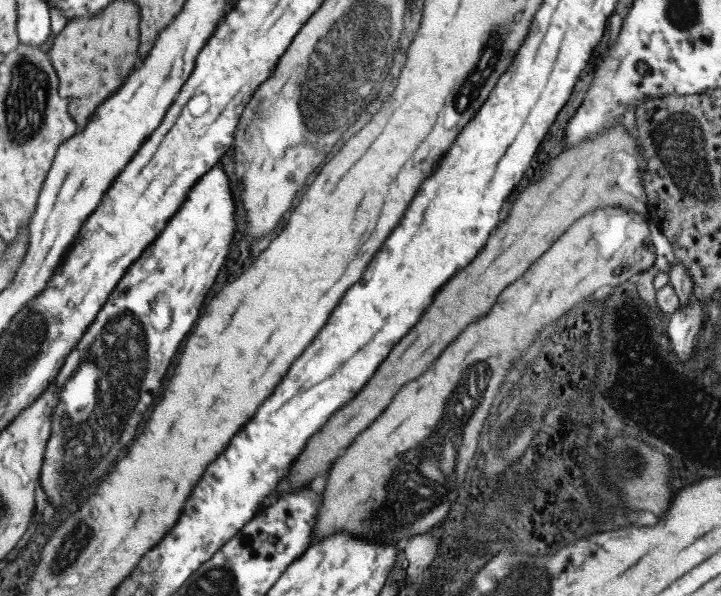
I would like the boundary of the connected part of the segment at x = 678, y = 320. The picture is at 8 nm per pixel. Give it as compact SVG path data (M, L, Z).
M691 292L691 299L687 305L679 306L679 309L671 312L667 317L666 334L671 342L671 350L677 354L681 362L689 358L689 352L693 348L693 340L700 330L701 320L697 313L701 312L701 300L695 299Z

